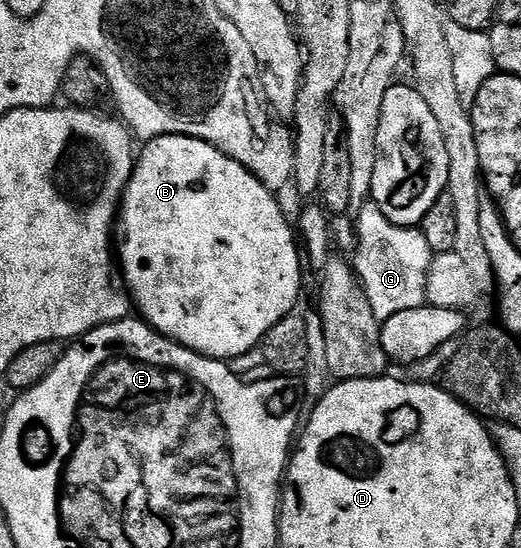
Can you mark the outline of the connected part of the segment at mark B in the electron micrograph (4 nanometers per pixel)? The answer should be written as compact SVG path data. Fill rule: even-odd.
M156 136L142 148L121 198L115 225L119 272L136 311L141 311L140 319L160 336L213 360L228 362L247 354L262 343L276 323L296 309L297 296L293 292L299 291L301 284L285 280L301 272L294 229L289 229L281 217L270 188L215 146L194 136ZM269 244L273 244L277 264L269 261Z

